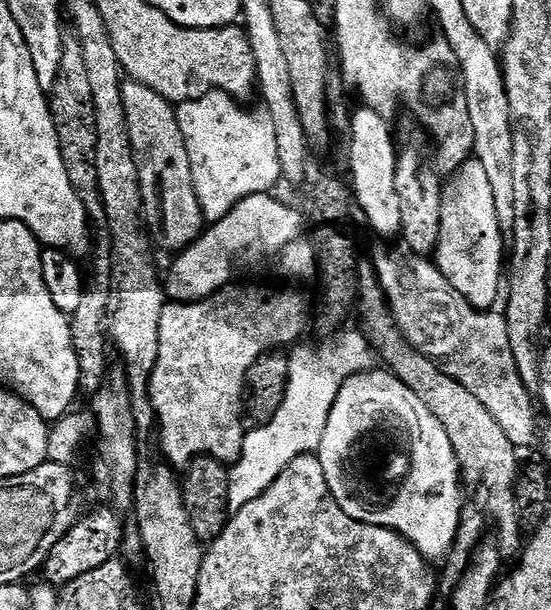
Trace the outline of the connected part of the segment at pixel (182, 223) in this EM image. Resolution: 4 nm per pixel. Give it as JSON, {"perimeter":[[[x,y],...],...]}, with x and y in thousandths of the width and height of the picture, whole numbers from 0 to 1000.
{"perimeter":[[[234,130],[223,131],[221,161],[229,213],[236,216],[236,239],[245,248],[252,272],[294,270],[287,277],[287,303],[294,308],[294,325],[287,330],[294,341],[294,395],[314,411],[334,410],[370,380],[370,336],[356,308],[352,270],[338,246],[338,225],[327,215],[318,174],[283,156],[283,149]]]}

